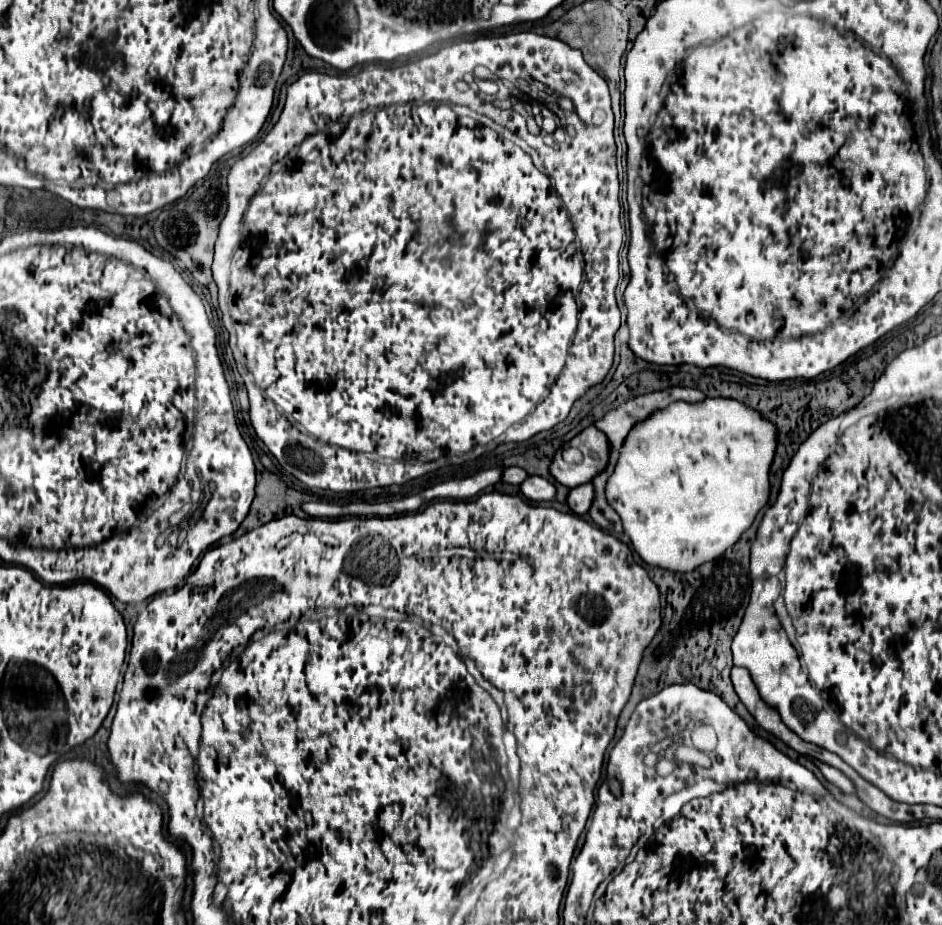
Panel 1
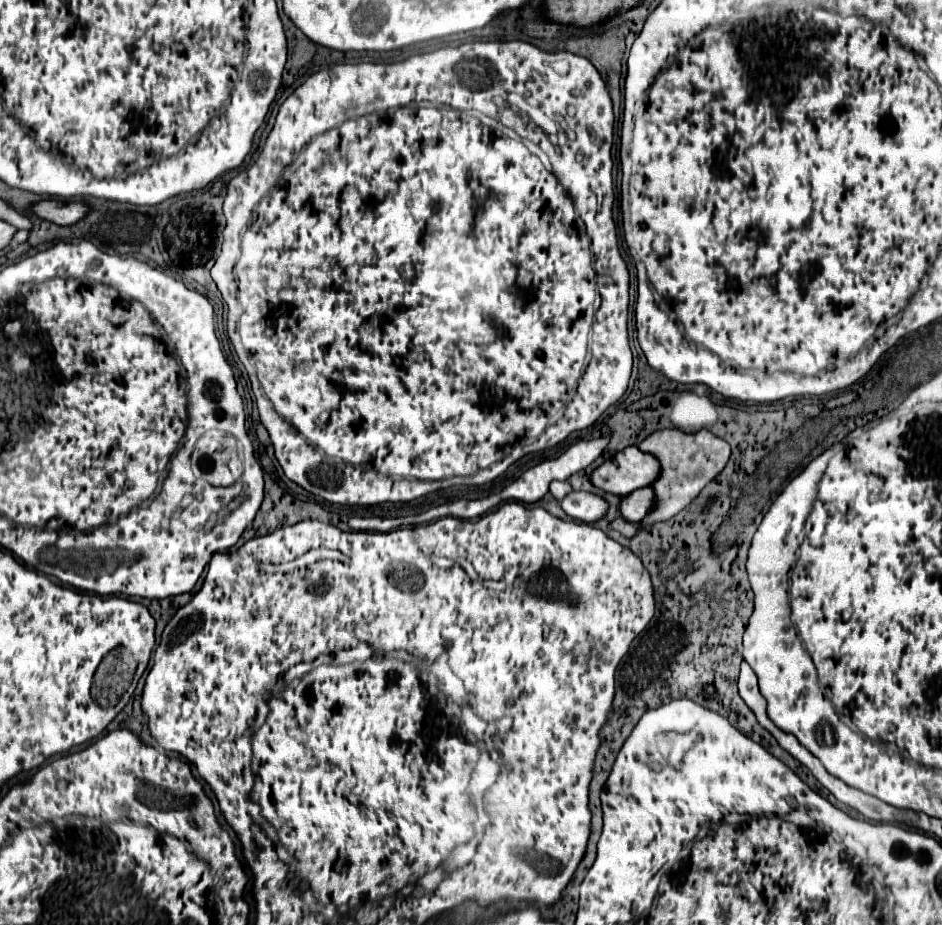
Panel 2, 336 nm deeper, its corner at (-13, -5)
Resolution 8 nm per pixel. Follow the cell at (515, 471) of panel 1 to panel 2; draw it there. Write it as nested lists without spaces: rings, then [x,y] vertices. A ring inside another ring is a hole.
[[[554,480],[554,482],[550,484],[550,494],[552,494],[556,500],[562,500],[568,492],[572,492],[572,486],[570,486],[568,482],[558,482],[558,480]]]

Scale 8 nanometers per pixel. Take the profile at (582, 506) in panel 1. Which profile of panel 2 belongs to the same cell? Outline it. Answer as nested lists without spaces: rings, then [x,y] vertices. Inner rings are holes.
[[[642,488],[638,492],[632,492],[630,496],[624,496],[620,500],[620,514],[628,520],[638,524],[650,510],[654,502],[654,490],[652,488]]]

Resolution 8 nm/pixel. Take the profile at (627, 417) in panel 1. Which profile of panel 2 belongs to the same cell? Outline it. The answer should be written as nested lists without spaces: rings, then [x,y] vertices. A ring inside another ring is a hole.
[[[680,428],[656,430],[650,436],[646,436],[638,444],[638,448],[656,456],[662,464],[662,476],[658,476],[658,480],[654,480],[652,484],[654,496],[658,496],[658,504],[654,504],[654,512],[650,512],[650,516],[646,516],[646,520],[642,520],[638,528],[646,528],[656,522],[668,520],[680,510],[684,510],[702,492],[702,488],[726,466],[730,456],[730,444],[724,438],[712,434],[708,428],[702,428],[692,434]]]

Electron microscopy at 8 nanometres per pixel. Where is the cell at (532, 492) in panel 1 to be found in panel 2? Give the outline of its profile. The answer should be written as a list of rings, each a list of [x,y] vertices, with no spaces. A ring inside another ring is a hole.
[[[570,492],[566,494],[562,500],[560,500],[560,506],[562,510],[574,518],[574,520],[580,520],[580,522],[596,522],[600,520],[604,514],[606,514],[606,500],[600,498],[598,494],[592,494],[592,492]]]

